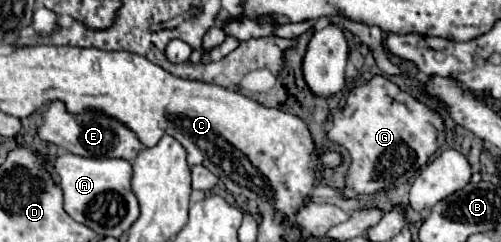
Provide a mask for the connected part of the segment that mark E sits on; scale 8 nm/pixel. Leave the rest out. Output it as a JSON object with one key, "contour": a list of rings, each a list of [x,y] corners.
{"contour":[[[52,101],[46,107],[46,113],[42,113],[42,123],[38,125],[38,137],[42,141],[54,143],[58,147],[64,147],[66,151],[82,157],[120,157],[126,161],[134,161],[136,153],[140,153],[142,143],[136,137],[134,131],[130,131],[122,121],[98,111],[88,109],[78,115],[72,115],[66,111],[62,101]]]}

